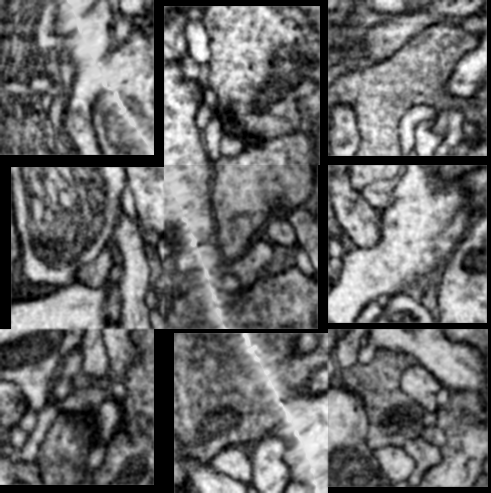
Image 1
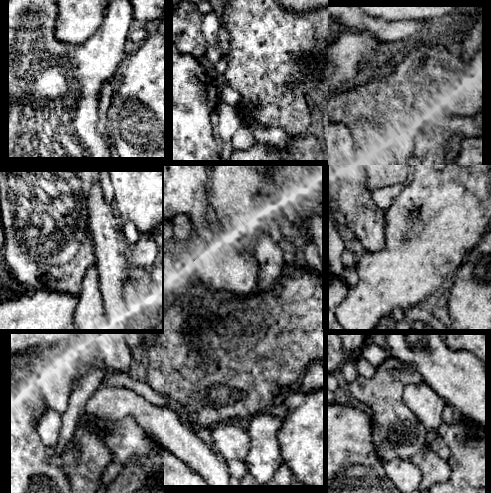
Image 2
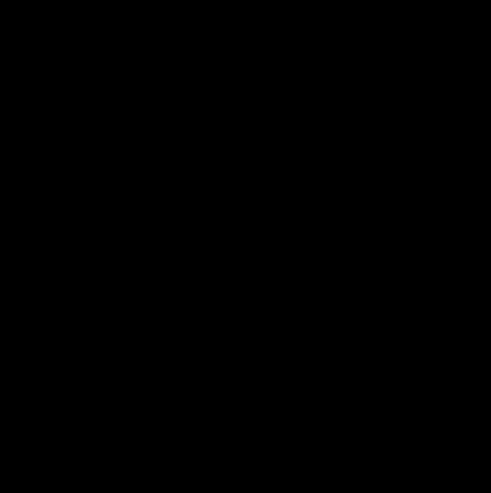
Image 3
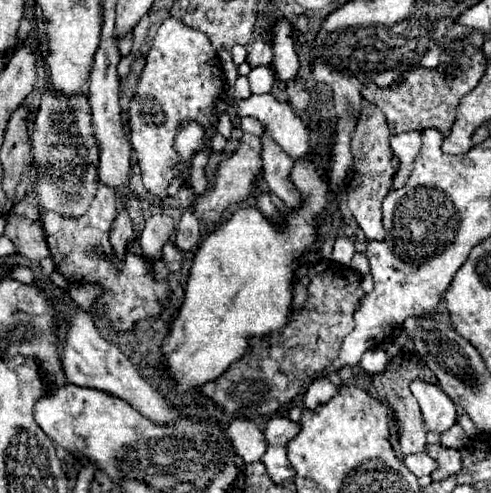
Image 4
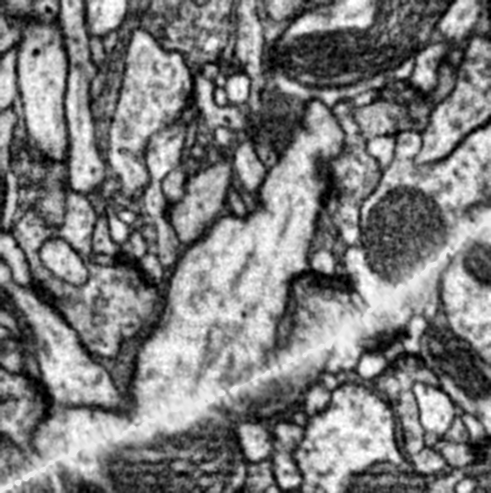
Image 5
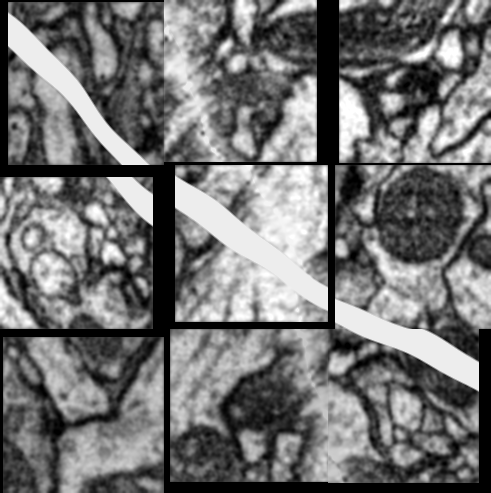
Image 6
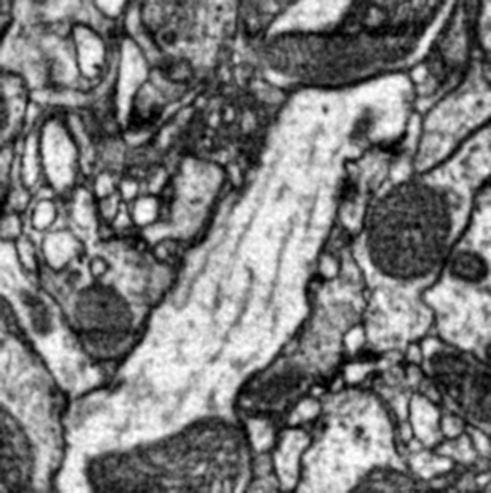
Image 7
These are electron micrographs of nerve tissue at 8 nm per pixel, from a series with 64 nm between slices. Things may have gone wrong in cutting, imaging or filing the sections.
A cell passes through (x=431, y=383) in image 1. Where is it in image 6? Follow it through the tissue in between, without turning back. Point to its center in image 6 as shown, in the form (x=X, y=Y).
(x=407, y=406)

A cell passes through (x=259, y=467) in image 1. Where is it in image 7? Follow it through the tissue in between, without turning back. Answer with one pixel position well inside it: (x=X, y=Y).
(x=293, y=443)

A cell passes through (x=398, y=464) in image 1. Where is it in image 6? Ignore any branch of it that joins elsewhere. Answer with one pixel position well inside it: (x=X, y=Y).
(x=403, y=456)

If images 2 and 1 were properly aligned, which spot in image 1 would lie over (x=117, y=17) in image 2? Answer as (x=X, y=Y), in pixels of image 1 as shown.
(x=100, y=7)

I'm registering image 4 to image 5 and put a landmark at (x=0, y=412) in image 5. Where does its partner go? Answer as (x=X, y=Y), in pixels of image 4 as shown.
(x=14, y=388)

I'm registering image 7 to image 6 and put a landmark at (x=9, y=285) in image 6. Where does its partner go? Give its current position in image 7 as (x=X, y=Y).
(x=21, y=263)

